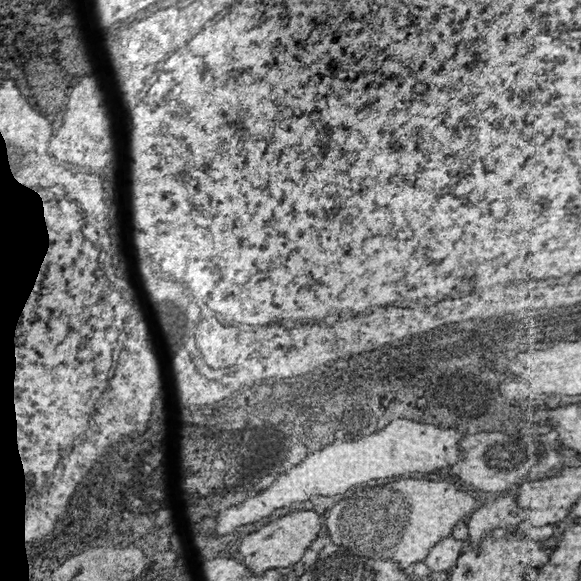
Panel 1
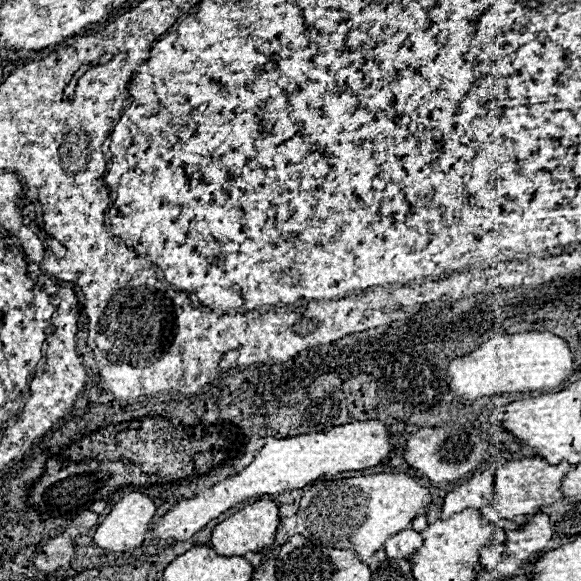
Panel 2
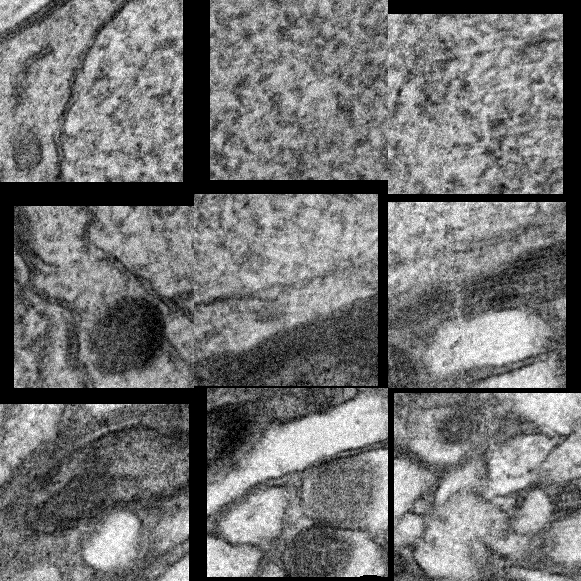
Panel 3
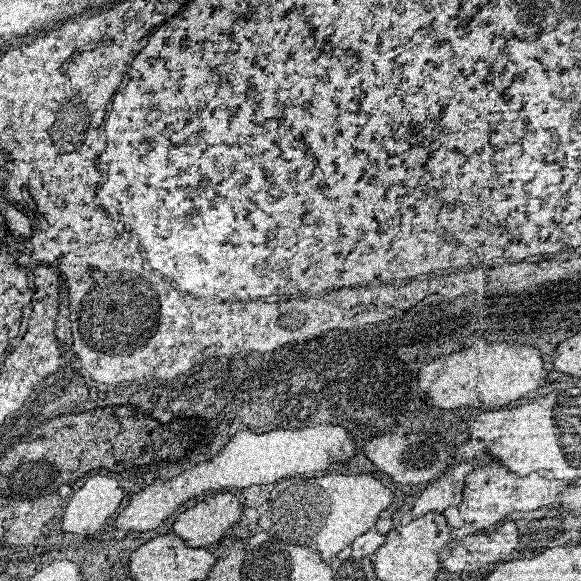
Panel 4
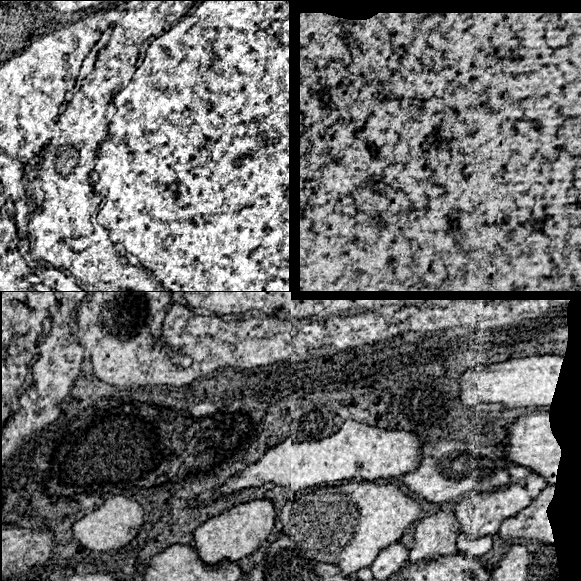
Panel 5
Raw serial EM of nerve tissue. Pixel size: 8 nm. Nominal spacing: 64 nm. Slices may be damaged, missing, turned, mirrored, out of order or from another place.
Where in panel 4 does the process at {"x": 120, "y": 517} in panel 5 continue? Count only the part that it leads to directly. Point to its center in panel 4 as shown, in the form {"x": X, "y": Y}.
{"x": 91, "y": 507}

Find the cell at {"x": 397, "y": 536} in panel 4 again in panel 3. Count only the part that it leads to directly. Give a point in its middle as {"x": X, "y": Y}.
{"x": 454, "y": 546}

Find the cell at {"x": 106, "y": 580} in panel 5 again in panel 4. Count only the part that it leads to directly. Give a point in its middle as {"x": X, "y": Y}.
{"x": 60, "y": 577}

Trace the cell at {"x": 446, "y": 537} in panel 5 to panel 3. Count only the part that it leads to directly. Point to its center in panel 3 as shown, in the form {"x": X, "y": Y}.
{"x": 473, "y": 476}

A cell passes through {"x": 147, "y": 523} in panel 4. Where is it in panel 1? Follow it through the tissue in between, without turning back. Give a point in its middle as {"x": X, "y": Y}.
{"x": 406, "y": 447}

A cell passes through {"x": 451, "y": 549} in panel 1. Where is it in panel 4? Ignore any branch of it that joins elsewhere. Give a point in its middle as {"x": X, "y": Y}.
{"x": 364, "y": 547}

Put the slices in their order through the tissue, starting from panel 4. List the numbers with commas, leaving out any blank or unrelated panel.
4, 2, 3, 1, 5

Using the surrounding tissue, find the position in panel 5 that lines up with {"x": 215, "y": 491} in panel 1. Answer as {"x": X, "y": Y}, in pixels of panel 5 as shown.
{"x": 175, "y": 476}

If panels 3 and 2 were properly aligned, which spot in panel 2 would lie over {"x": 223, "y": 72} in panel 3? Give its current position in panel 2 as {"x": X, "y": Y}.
{"x": 249, "y": 95}

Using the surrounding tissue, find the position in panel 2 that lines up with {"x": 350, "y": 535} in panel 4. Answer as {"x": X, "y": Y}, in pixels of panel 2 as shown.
{"x": 381, "y": 534}

